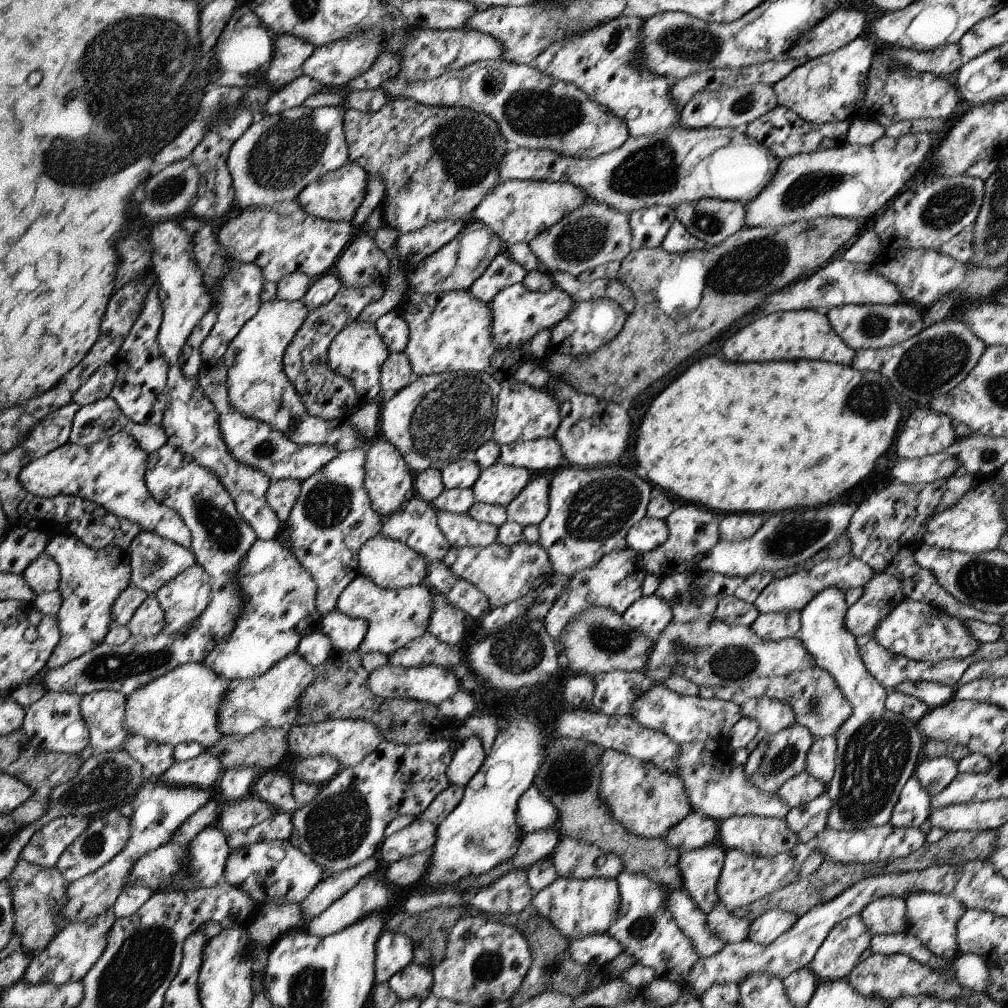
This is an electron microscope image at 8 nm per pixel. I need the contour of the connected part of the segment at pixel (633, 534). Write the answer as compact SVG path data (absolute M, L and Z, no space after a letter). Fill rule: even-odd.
M644 517L628 531L627 546L637 553L649 553L662 546L669 537L669 528L665 520Z

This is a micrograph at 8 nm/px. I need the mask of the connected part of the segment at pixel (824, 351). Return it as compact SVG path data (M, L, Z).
M800 309L770 313L756 318L736 334L732 334L722 352L732 362L770 362L770 360L795 361L814 359L851 366L855 350L852 350L832 328L826 313L820 310Z

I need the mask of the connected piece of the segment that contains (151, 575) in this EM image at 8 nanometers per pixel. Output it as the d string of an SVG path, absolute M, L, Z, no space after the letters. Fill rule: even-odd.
M140 531L132 539L128 550L131 553L131 582L149 594L156 594L163 584L174 579L196 562L195 553L190 548L148 531Z

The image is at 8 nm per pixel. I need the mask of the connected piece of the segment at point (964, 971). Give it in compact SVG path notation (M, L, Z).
M958 953L953 960L955 978L962 986L986 993L989 972L988 963L978 953Z

